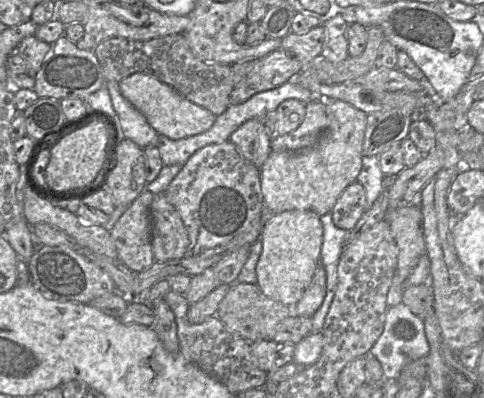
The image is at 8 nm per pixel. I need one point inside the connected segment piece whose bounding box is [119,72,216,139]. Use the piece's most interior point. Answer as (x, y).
(171, 114)

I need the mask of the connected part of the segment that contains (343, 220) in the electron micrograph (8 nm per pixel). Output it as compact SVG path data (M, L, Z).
M355 181L337 199L331 211L332 220L337 227L350 230L365 211L366 190L358 181Z

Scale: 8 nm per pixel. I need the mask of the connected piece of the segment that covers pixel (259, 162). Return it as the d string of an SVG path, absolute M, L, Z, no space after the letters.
M252 118L241 124L229 140L247 161L261 169L271 152L273 135L262 119Z

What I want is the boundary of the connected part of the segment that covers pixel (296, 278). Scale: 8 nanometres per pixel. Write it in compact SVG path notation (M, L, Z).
M292 209L266 216L262 251L256 266L257 286L268 297L293 307L309 287L320 262L323 226L320 216L310 210Z

